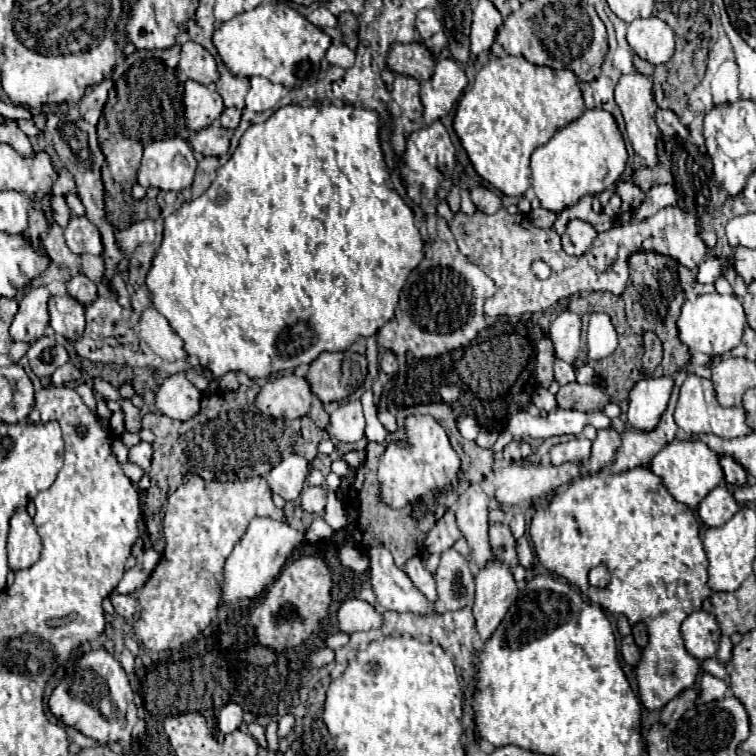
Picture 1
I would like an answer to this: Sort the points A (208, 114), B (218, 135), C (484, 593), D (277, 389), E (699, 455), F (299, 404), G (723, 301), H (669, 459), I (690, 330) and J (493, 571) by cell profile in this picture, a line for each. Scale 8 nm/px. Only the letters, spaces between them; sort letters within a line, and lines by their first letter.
A
B
C J
D F
E H
G I

